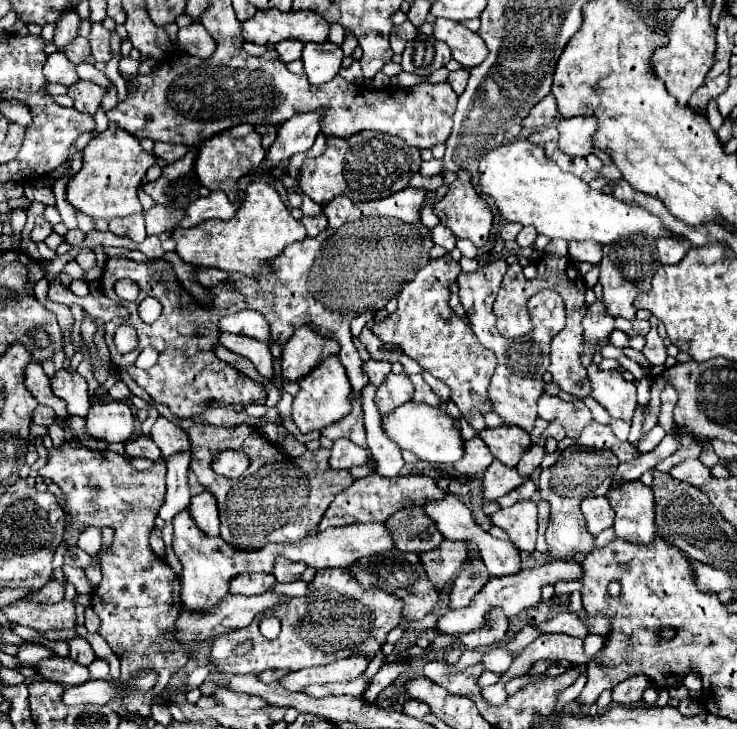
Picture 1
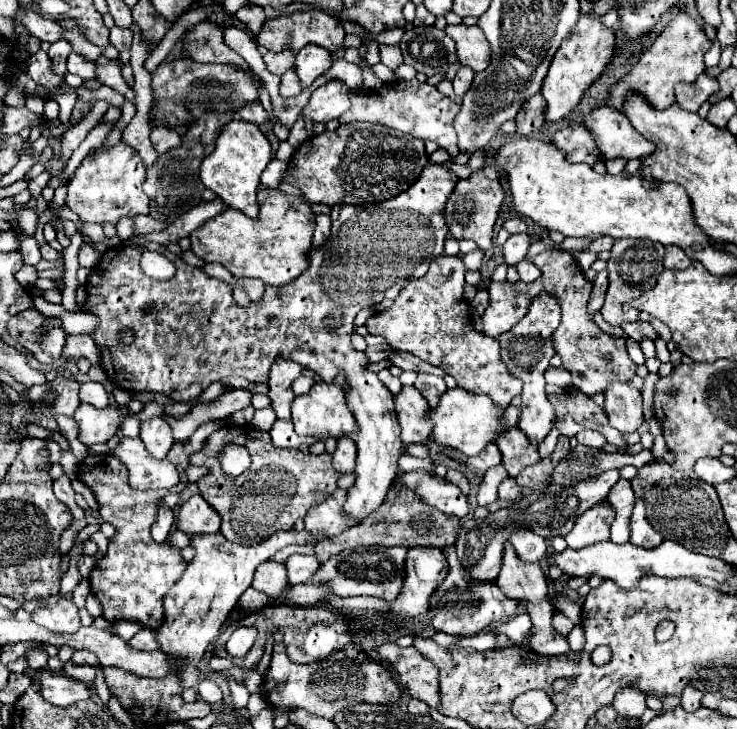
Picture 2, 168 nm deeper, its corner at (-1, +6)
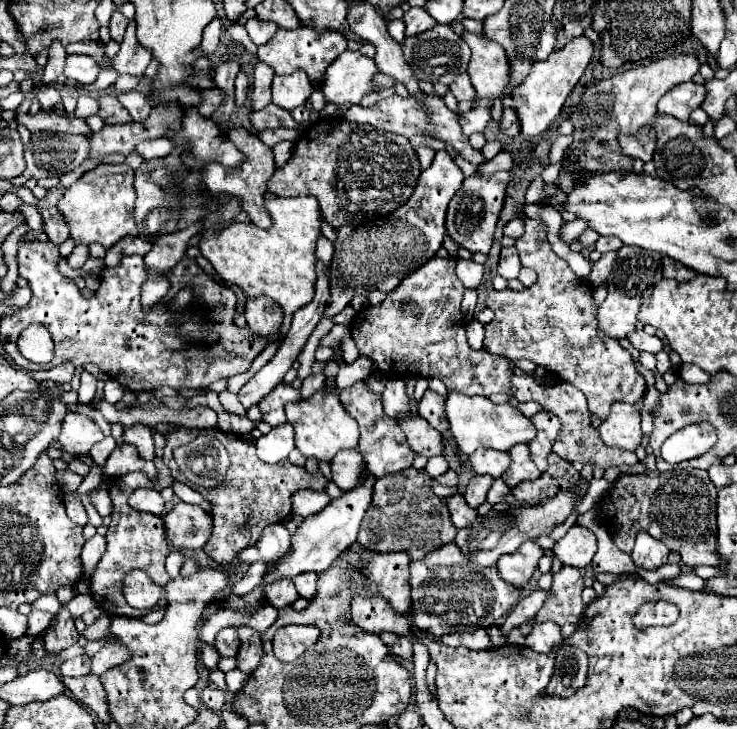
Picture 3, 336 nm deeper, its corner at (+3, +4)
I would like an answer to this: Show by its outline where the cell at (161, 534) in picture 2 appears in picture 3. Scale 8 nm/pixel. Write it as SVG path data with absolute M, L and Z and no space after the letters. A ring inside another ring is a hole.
M137 489L131 497L129 497L131 507L135 507L135 511L143 511L143 513L151 513L151 515L161 515L165 501L159 495L159 491L155 489Z

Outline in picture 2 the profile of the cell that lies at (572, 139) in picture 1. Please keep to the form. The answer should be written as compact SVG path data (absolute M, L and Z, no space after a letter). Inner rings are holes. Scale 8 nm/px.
M597 107L581 123L593 137L603 159L641 159L655 151L655 145L637 133L623 113L611 107Z

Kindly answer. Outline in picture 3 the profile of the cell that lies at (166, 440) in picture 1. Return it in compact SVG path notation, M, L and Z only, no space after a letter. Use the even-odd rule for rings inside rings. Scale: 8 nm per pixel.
M131 425L125 427L123 433L123 441L137 447L137 453L141 459L151 461L155 455L155 447L153 447L153 433L147 425Z

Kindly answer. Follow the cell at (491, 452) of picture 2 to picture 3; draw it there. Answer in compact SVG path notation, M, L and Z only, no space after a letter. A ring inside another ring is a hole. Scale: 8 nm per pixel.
M479 449L471 455L471 463L477 475L491 475L491 477L501 477L509 463L511 457L503 451L495 451L495 449Z

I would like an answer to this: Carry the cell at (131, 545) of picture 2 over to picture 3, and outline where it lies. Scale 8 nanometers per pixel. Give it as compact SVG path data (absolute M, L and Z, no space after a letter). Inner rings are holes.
M155 449L155 459L153 459L157 473L155 479L151 479L147 473L143 471L135 471L135 473L127 473L123 477L117 477L109 483L109 495L113 501L113 515L111 515L111 523L109 523L109 531L107 531L107 551L103 553L99 565L95 567L93 575L91 575L91 595L95 599L95 603L99 605L99 609L103 609L107 615L125 615L125 617L135 617L141 619L143 615L147 615L149 611L143 609L133 609L127 605L123 591L121 591L121 583L123 583L123 575L127 571L133 569L143 569L151 575L151 579L157 585L165 585L169 581L169 575L165 571L165 559L169 555L169 543L165 539L165 529L163 529L163 519L149 515L149 513L139 513L133 507L129 507L127 499L131 497L131 493L139 487L151 487L161 491L163 487L173 485L173 477L169 473L169 469L163 465L159 449Z

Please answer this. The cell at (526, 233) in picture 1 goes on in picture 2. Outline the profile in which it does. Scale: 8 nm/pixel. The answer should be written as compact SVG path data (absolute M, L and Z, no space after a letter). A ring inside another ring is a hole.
M517 233L511 235L505 245L503 245L503 259L507 265L517 265L519 261L525 259L527 249L531 245L531 237L527 233Z

